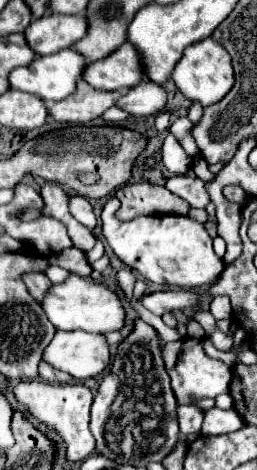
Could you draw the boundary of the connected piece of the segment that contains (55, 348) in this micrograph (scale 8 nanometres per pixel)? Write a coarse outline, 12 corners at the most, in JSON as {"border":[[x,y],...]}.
{"border":[[58,331],[44,361],[74,379],[110,365],[104,335]]}

